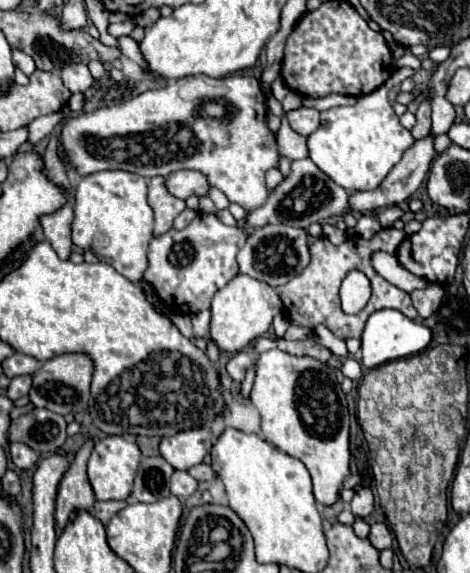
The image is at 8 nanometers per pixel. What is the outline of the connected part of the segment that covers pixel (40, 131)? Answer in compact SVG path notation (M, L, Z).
M65 103L59 111L55 113L49 113L49 115L43 115L39 119L35 119L33 123L29 123L29 141L31 143L39 143L41 139L45 139L47 135L51 135L51 131L69 115L69 105Z

